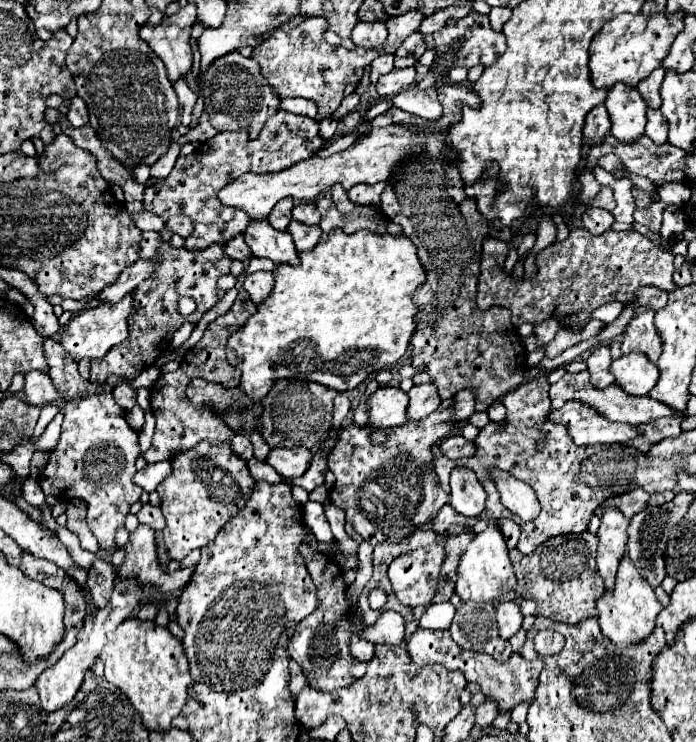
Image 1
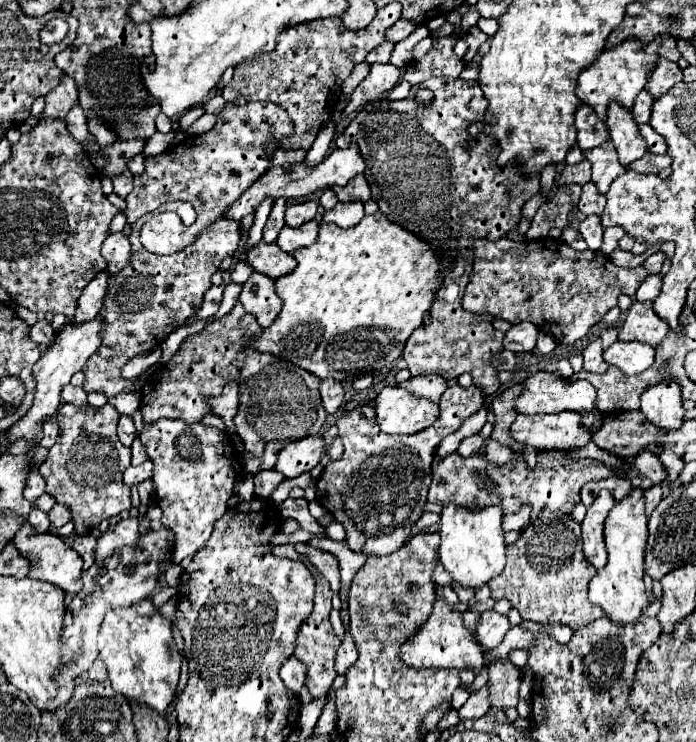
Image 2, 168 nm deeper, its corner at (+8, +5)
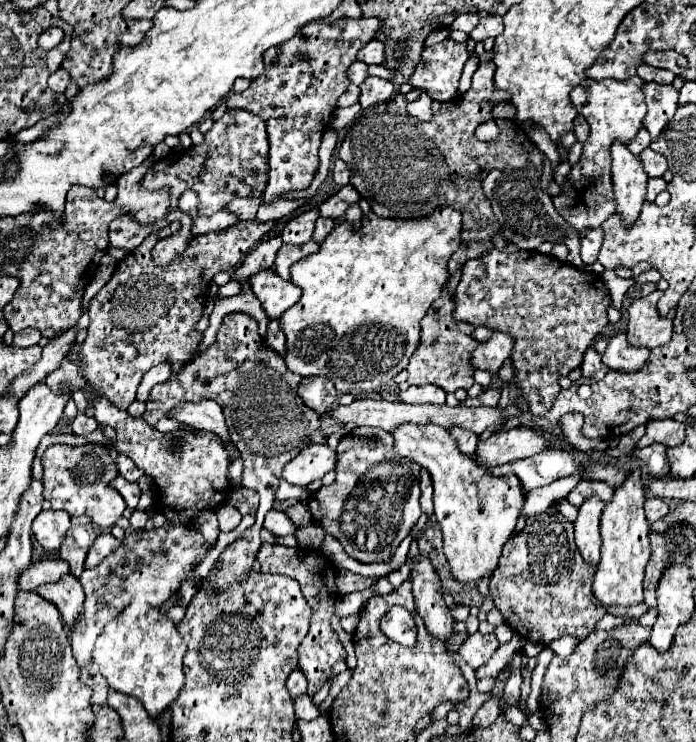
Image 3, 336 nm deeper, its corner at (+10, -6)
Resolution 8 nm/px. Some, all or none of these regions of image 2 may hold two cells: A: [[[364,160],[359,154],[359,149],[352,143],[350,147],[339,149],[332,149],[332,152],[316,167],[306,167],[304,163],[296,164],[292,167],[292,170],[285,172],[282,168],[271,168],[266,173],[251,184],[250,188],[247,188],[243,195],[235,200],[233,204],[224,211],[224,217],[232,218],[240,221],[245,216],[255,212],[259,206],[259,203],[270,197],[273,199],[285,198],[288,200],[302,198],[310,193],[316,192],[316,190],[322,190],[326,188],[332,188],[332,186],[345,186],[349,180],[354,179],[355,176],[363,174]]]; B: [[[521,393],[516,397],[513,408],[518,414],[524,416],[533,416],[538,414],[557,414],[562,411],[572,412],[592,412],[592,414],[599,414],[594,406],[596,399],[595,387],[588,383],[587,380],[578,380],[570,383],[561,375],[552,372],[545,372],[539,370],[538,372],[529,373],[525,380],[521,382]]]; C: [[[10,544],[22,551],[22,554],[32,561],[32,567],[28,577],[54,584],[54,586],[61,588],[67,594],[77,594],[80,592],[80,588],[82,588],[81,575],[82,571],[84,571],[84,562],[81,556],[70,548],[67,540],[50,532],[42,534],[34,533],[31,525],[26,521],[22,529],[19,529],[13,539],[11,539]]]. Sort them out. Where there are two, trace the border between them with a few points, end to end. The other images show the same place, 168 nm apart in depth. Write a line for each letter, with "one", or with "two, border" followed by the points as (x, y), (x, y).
A: one
B: one
C: one

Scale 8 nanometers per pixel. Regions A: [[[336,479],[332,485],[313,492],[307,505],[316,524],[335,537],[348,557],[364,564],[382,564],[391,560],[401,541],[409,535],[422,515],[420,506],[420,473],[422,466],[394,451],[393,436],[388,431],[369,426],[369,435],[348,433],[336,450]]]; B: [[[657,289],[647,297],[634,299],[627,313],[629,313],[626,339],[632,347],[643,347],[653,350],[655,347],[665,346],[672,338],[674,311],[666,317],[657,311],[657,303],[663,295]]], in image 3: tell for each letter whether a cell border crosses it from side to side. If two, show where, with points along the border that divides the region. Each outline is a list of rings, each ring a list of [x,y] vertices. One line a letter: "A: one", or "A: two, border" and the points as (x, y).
A: one
B: one

